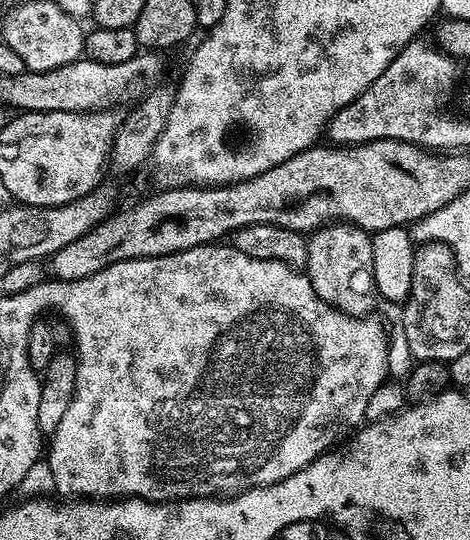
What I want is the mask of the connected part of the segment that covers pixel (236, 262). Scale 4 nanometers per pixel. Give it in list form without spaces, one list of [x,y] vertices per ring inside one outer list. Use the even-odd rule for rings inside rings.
[[[227,242],[193,246],[189,250],[181,250],[168,256],[146,256],[140,260],[118,260],[116,264],[111,264],[108,268],[102,268],[99,272],[94,272],[92,276],[77,278],[74,285],[68,287],[64,292],[67,293],[57,295],[57,306],[54,311],[71,324],[72,332],[75,335],[74,347],[77,349],[79,362],[77,366],[77,390],[73,394],[73,402],[69,402],[69,410],[65,410],[65,415],[61,418],[61,426],[57,426],[57,430],[50,439],[52,442],[49,442],[49,447],[45,452],[45,463],[49,466],[49,470],[53,470],[55,492],[58,495],[63,495],[60,496],[63,498],[86,498],[91,502],[110,502],[124,498],[178,502],[200,498],[239,496],[242,492],[249,491],[250,488],[268,488],[270,484],[276,484],[293,474],[297,474],[297,470],[309,466],[309,462],[316,460],[321,453],[330,452],[340,442],[346,441],[364,423],[365,406],[369,403],[373,390],[377,390],[377,386],[384,384],[389,376],[387,370],[387,329],[382,319],[347,316],[321,299],[313,290],[311,279],[302,271],[285,266],[276,260],[249,258],[245,254],[241,254],[241,250],[237,250]]]

